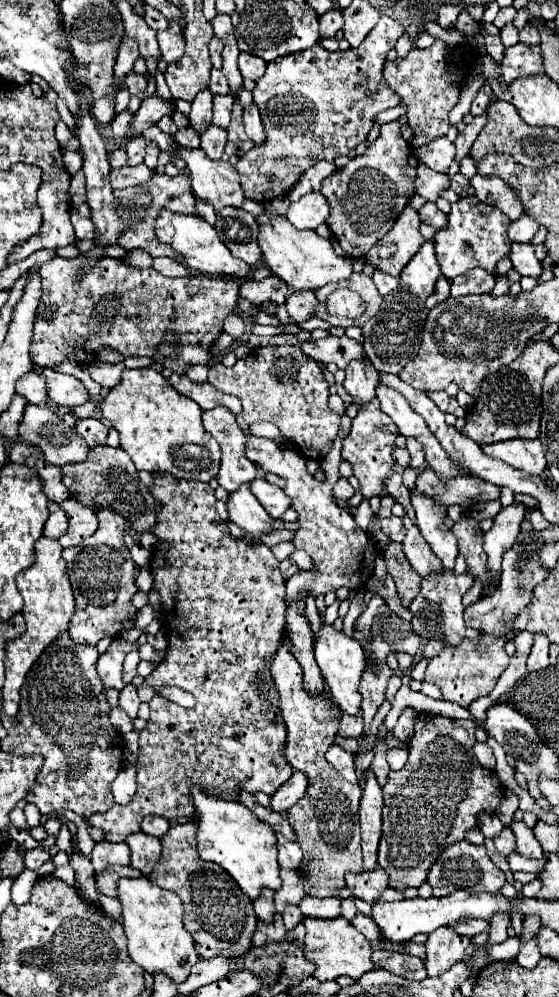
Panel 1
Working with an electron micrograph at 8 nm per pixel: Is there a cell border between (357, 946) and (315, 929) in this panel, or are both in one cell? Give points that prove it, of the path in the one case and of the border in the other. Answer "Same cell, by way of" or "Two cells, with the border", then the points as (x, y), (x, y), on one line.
Same cell, by way of (336, 939)

